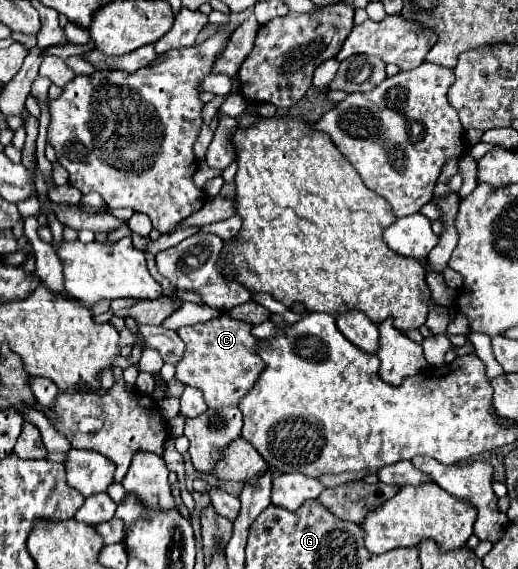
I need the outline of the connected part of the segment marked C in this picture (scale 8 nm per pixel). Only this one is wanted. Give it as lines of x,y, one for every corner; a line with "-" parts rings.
229,310
207,322
179,328
177,334
185,342
185,352
183,360
175,364
175,378
187,386
203,390
205,402
213,410
239,406
241,396
249,394
249,388
253,388
253,382
257,382
257,376
261,376
265,368
259,356
261,340
251,334
251,328
253,324
233,318

